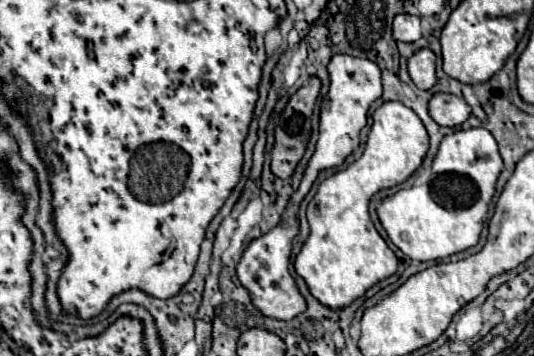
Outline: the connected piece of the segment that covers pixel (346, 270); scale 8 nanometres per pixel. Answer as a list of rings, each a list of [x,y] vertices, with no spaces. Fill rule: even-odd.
[[[384,102],[372,118],[374,124],[362,156],[346,170],[326,178],[308,204],[310,236],[294,262],[310,294],[334,310],[350,306],[370,286],[396,272],[398,260],[370,222],[368,202],[378,190],[402,184],[428,152],[428,134],[422,120],[402,102]]]

